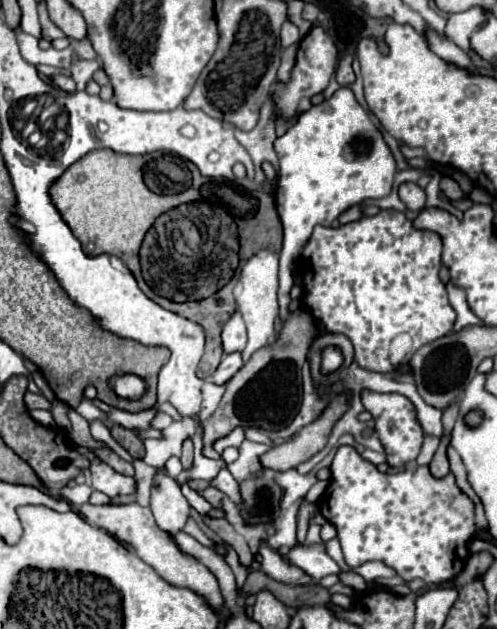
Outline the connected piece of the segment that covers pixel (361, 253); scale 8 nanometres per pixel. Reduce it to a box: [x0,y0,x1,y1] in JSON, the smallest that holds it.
[301,210,455,374]

